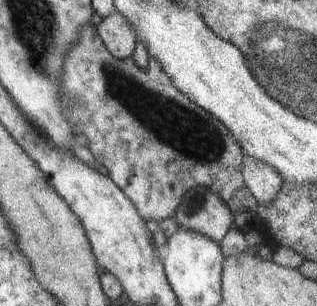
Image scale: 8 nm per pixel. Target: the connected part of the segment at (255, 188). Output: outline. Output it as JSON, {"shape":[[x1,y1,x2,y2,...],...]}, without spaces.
{"shape":[[246,158,242,166,242,174,250,194,260,204,268,204,270,200,274,200,278,190,282,188,278,174,272,172,268,166,264,166,264,162,252,162,252,158]]}

